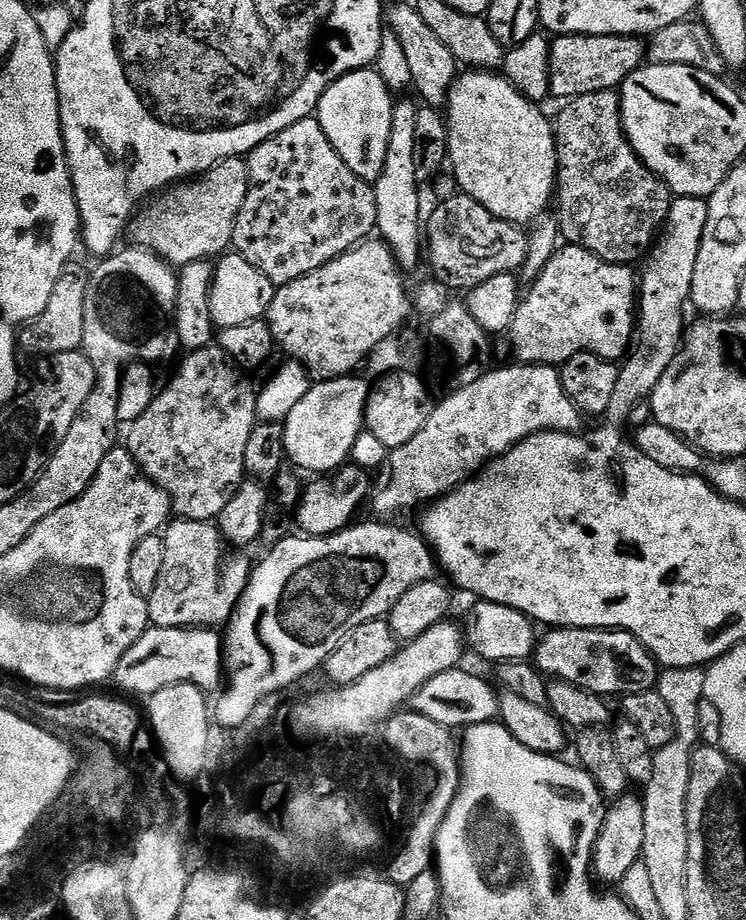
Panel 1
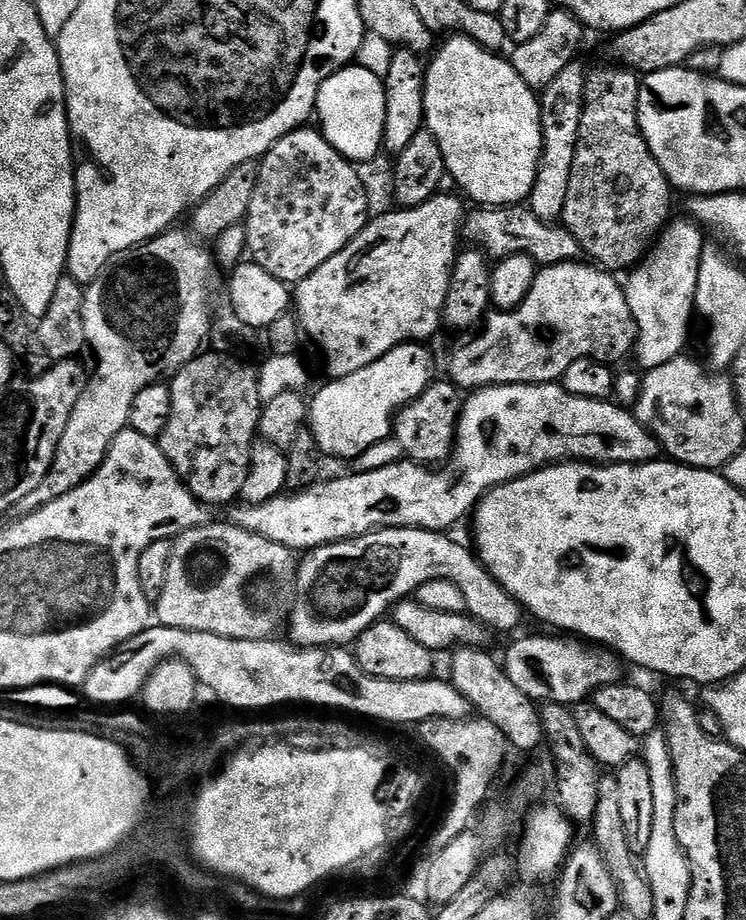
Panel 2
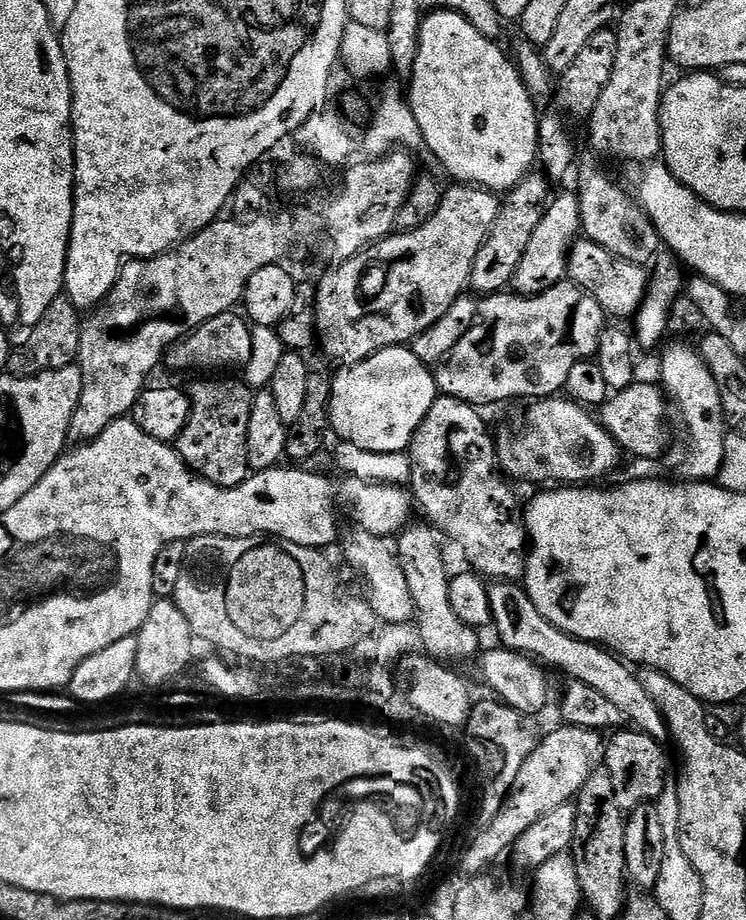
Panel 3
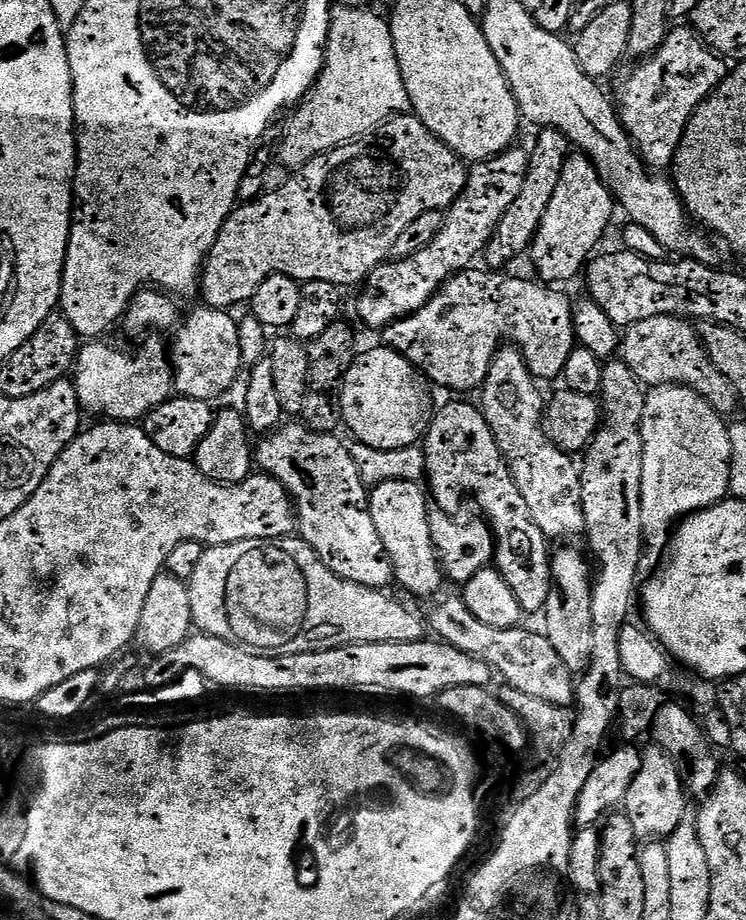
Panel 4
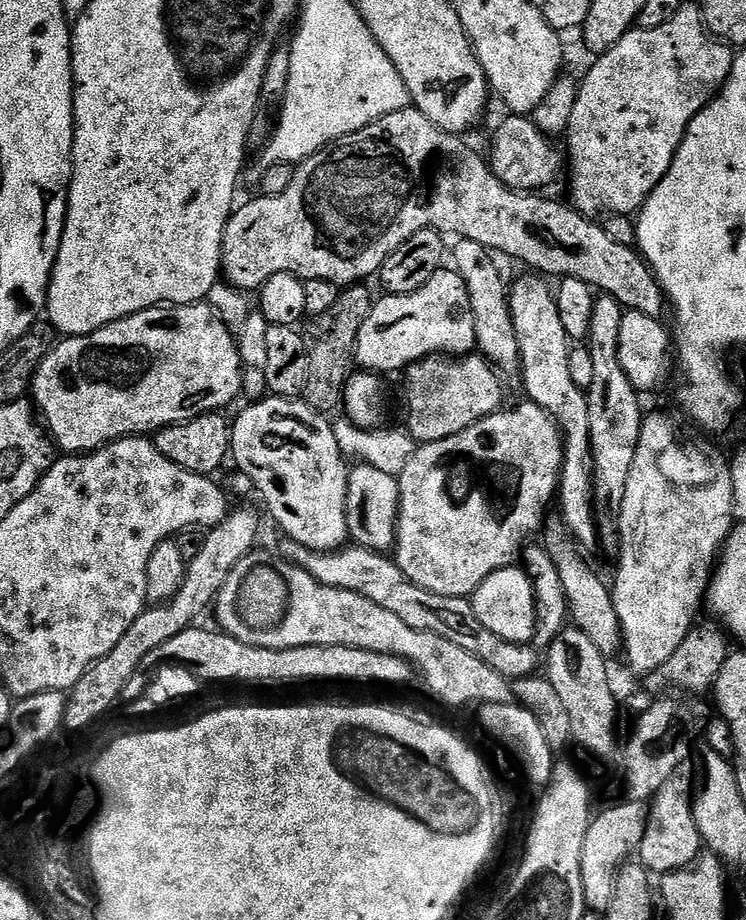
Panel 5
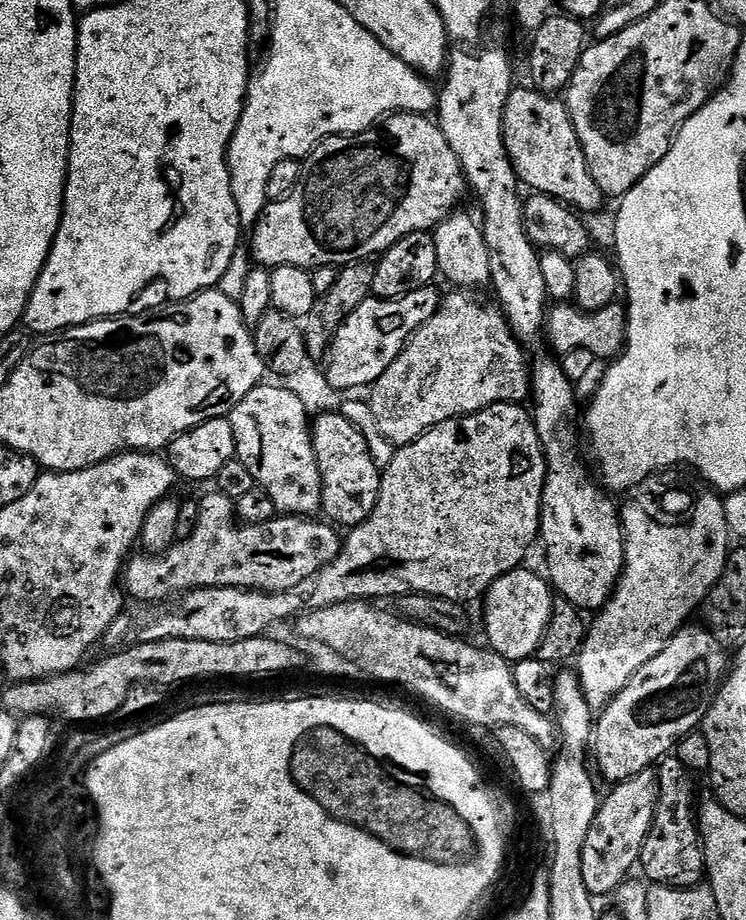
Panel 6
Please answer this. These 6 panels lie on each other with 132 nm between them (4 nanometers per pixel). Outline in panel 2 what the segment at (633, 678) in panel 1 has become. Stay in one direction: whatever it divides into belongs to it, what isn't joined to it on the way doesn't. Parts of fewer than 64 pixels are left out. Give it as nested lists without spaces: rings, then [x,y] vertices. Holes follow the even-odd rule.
[[[524,636],[521,640],[516,640],[508,648],[508,653],[502,656],[502,667],[504,672],[510,678],[510,682],[514,682],[514,686],[518,686],[518,690],[522,690],[522,694],[526,694],[533,702],[547,702],[567,705],[567,706],[580,706],[585,703],[589,698],[595,697],[596,691],[602,686],[610,686],[611,684],[621,683],[625,679],[624,668],[626,664],[621,657],[617,656],[615,652],[603,646],[589,646],[584,642],[576,642],[580,644],[571,644],[568,640],[559,640],[556,636]]]

